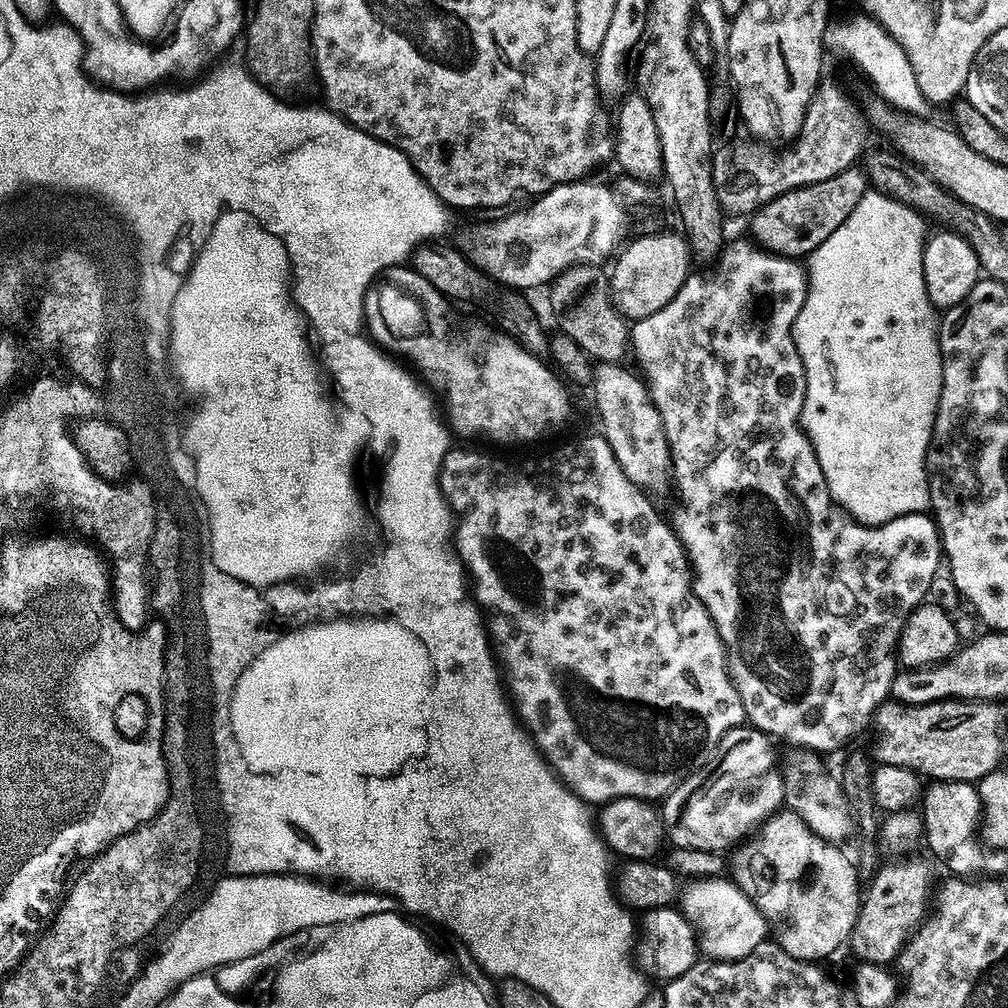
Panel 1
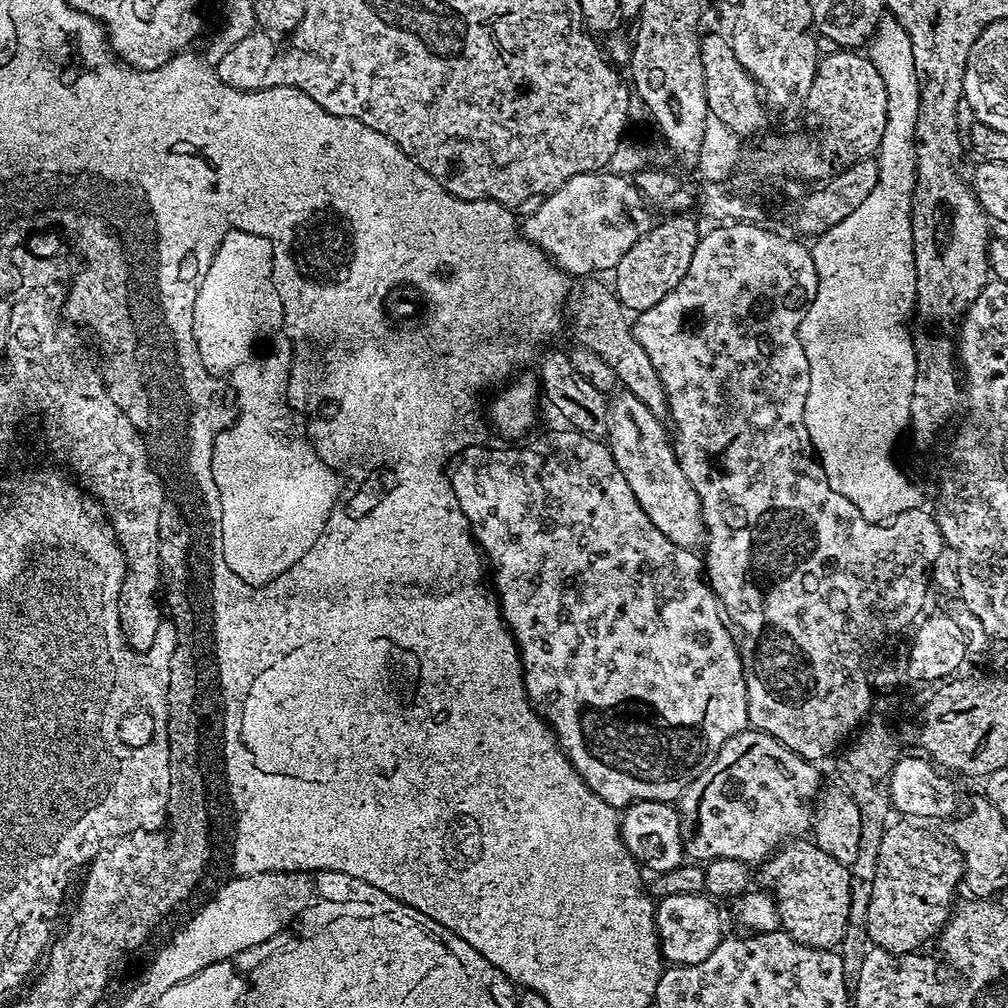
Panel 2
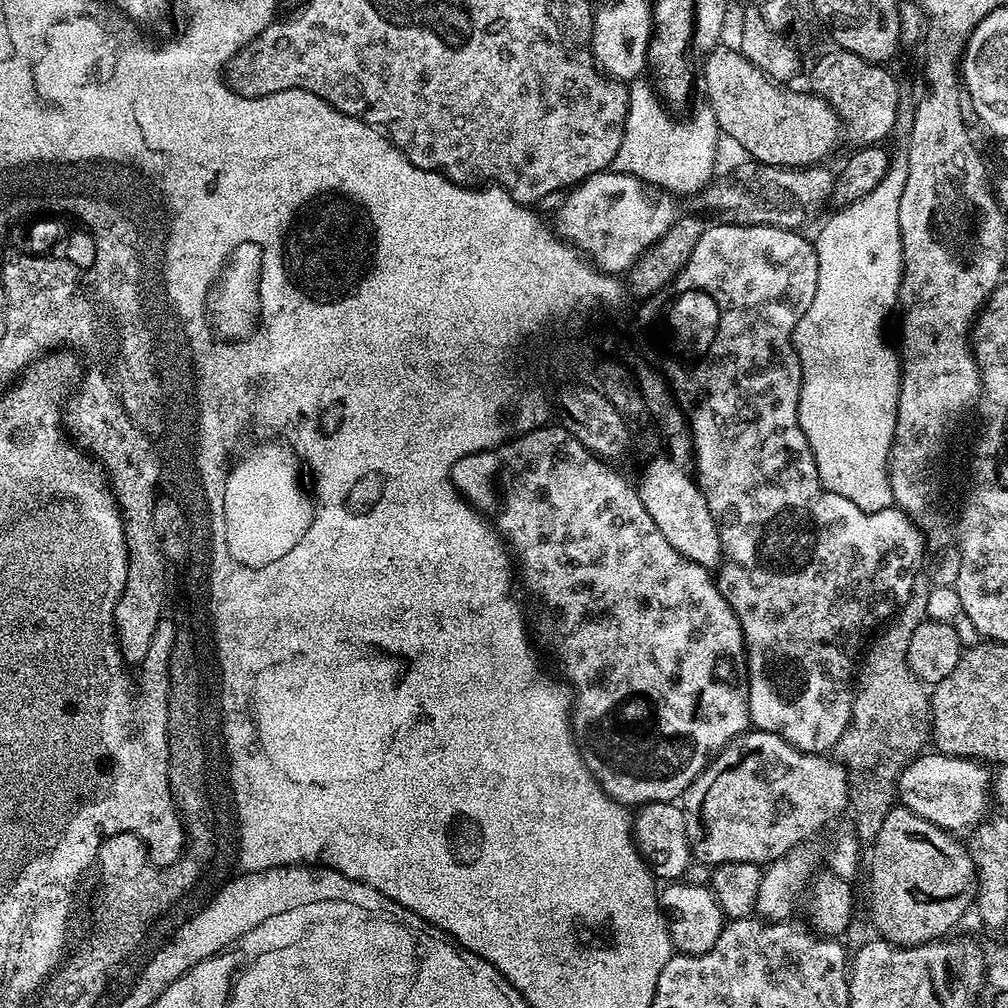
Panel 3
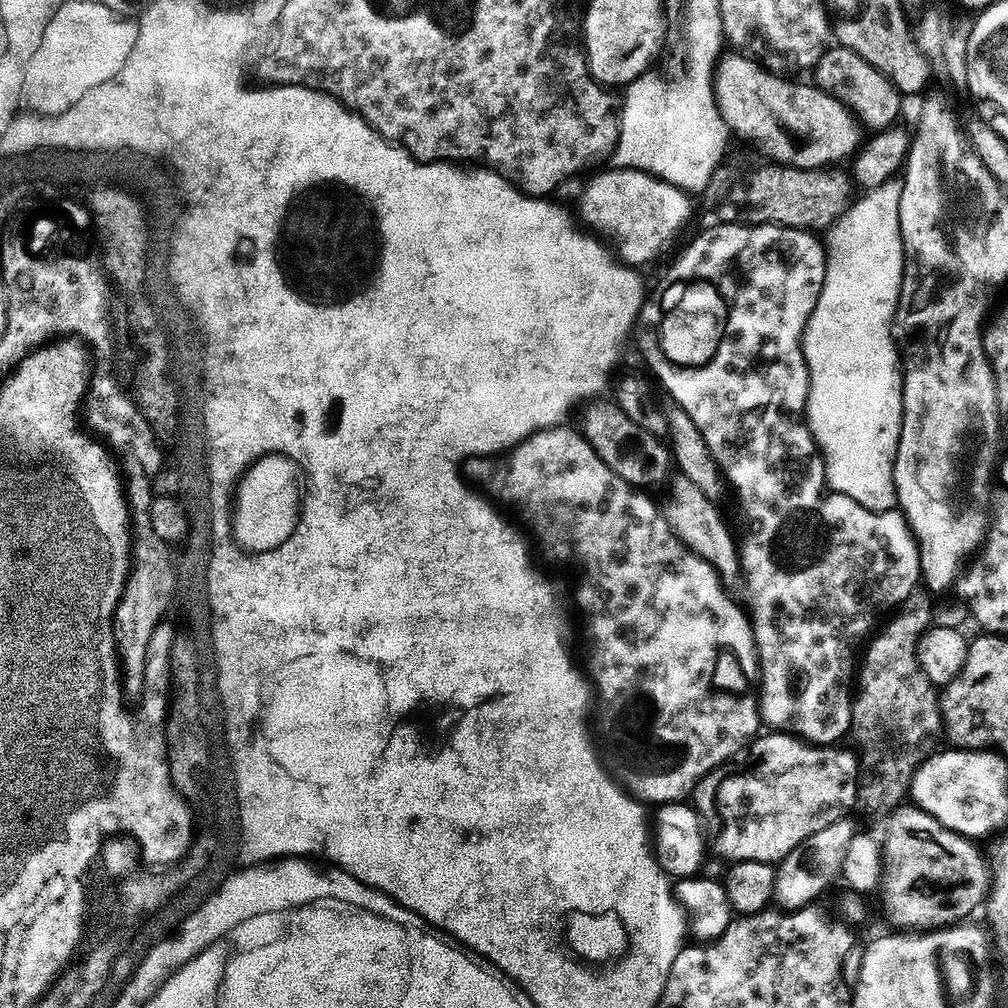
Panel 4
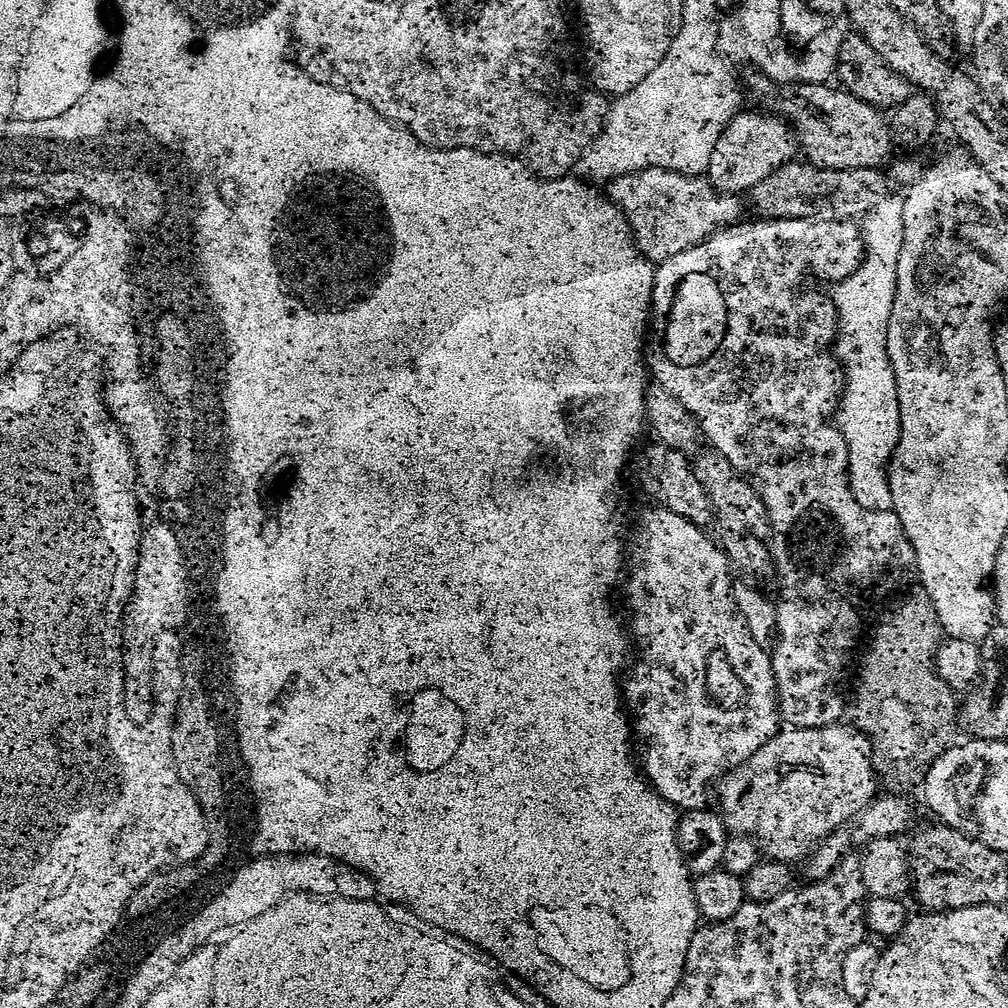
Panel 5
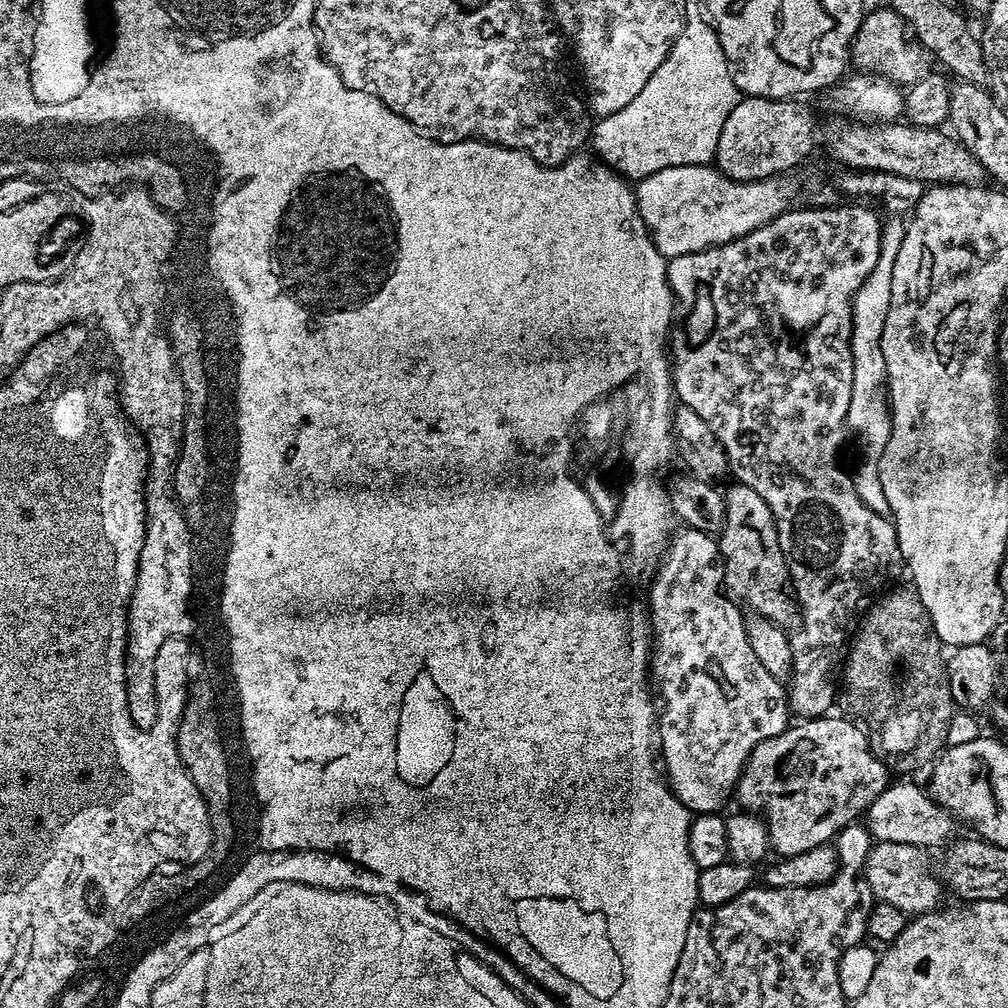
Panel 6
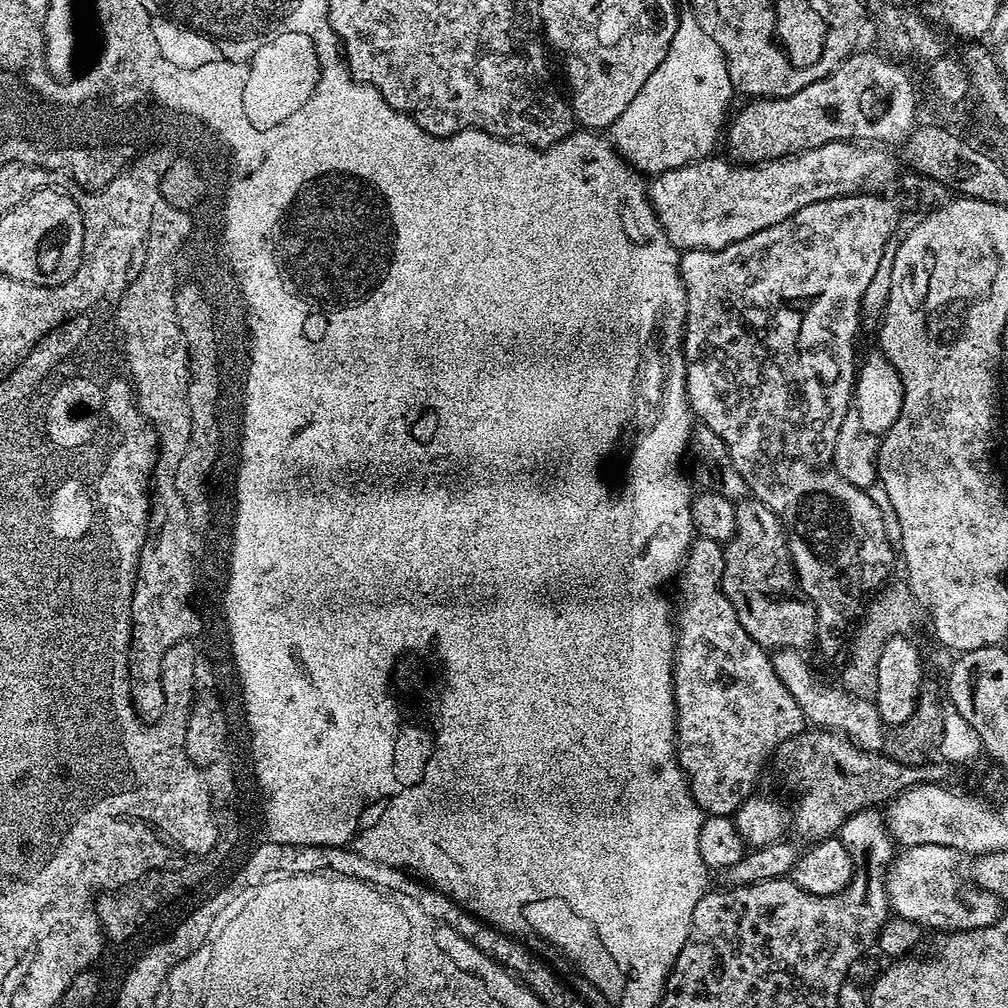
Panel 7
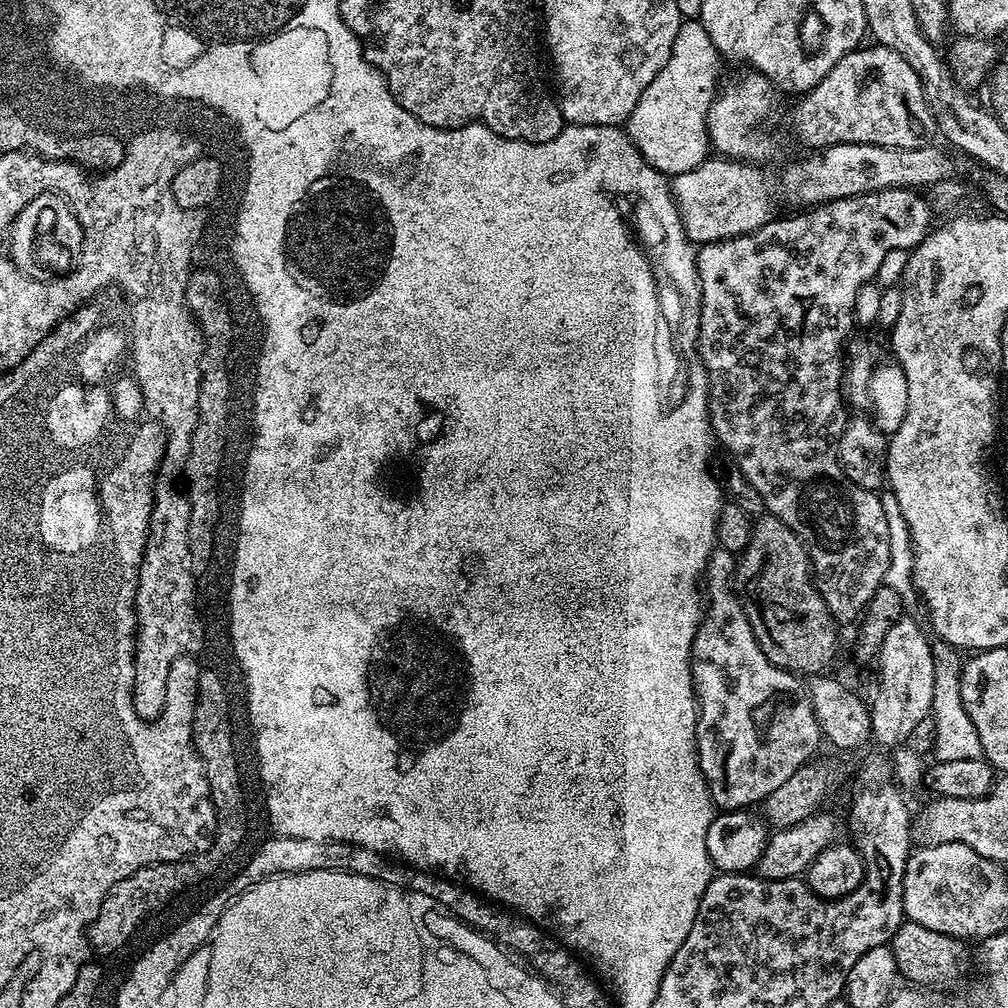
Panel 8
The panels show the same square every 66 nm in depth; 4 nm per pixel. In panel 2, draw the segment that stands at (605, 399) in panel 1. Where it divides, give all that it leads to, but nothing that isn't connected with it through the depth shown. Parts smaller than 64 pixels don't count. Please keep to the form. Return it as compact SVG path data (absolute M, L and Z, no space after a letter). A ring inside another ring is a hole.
M627 390L617 391L611 397L608 416L606 443L612 450L618 470L622 470L622 478L626 478L626 486L634 490L638 506L646 510L646 518L650 518L650 522L670 538L670 542L683 548L699 549L706 540L700 499L694 486L690 486L690 478L686 478L682 470L665 421L654 418L649 407Z

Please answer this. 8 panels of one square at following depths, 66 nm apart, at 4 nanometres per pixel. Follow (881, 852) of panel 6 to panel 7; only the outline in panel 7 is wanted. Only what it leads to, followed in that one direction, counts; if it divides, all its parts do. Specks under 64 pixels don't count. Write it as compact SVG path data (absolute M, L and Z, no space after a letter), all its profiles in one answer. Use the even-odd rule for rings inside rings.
M910 846L900 848L886 869L884 885L888 891L888 907L902 918L919 924L921 929L937 928L940 934L978 930L990 926L1002 915L1002 901L993 893L960 880L956 860L946 846Z

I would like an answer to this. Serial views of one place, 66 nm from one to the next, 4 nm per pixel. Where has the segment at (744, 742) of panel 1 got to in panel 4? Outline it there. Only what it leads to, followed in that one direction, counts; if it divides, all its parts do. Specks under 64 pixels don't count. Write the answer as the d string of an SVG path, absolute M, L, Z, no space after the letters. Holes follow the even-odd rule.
M775 730L767 734L769 736L757 735L735 763L720 765L696 783L694 807L709 829L716 828L716 833L710 836L711 847L713 844L717 854L725 856L728 862L757 860L776 864L784 860L794 846L806 842L810 834L818 834L818 830L830 826L830 822L847 817L851 813L848 811L858 804L856 786L860 779L860 761L853 749L851 752L840 748L844 746L811 744L799 736Z

